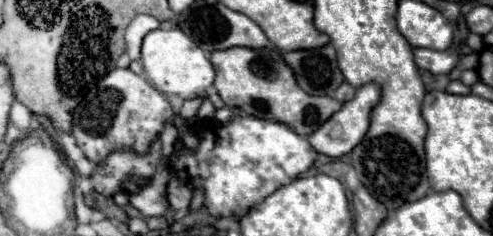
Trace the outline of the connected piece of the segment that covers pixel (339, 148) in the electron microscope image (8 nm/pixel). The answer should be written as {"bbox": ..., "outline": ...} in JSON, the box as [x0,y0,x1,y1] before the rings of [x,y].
{"bbox":[309,83,379,159],"outline":[[[369,83],[369,85],[363,85],[357,89],[357,95],[353,101],[347,101],[341,111],[337,111],[327,123],[323,123],[313,135],[309,135],[309,143],[315,147],[317,153],[323,153],[327,157],[333,157],[333,159],[339,159],[343,155],[347,155],[353,147],[357,147],[367,129],[369,129],[369,111],[375,107],[375,103],[379,101],[379,87]]]}

